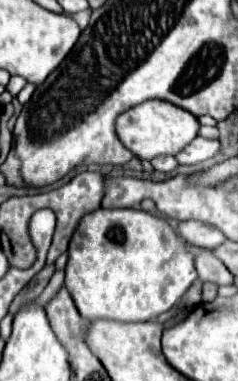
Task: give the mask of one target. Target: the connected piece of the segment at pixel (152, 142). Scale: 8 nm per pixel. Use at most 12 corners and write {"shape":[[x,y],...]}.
{"shape":[[162,99],[130,107],[116,135],[138,159],[176,155],[198,119]]}

